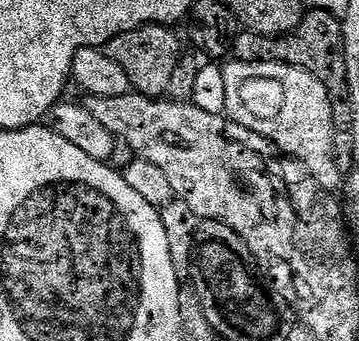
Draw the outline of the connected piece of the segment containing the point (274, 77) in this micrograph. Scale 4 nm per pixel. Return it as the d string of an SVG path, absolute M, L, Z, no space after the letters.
M230 61L231 63L222 64L222 72L225 83L225 115L235 123L240 123L245 129L249 129L253 133L257 133L261 137L265 137L276 148L279 147L287 155L292 155L309 174L315 178L315 183L319 187L324 187L325 190L331 191L335 186L338 188L341 183L341 169L335 160L335 136L337 128L335 128L335 119L331 116L331 95L327 92L327 87L315 75L310 75L310 70L302 67L292 67L289 63L276 63L274 61Z

